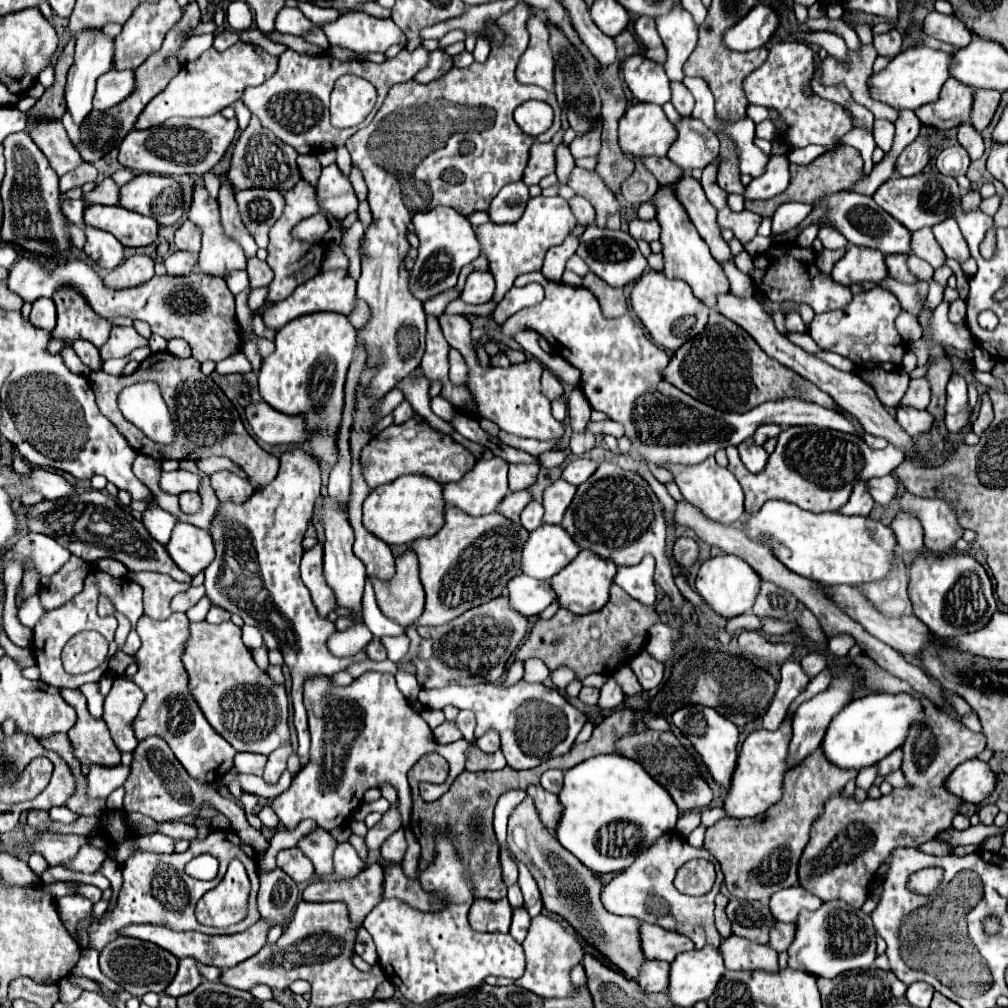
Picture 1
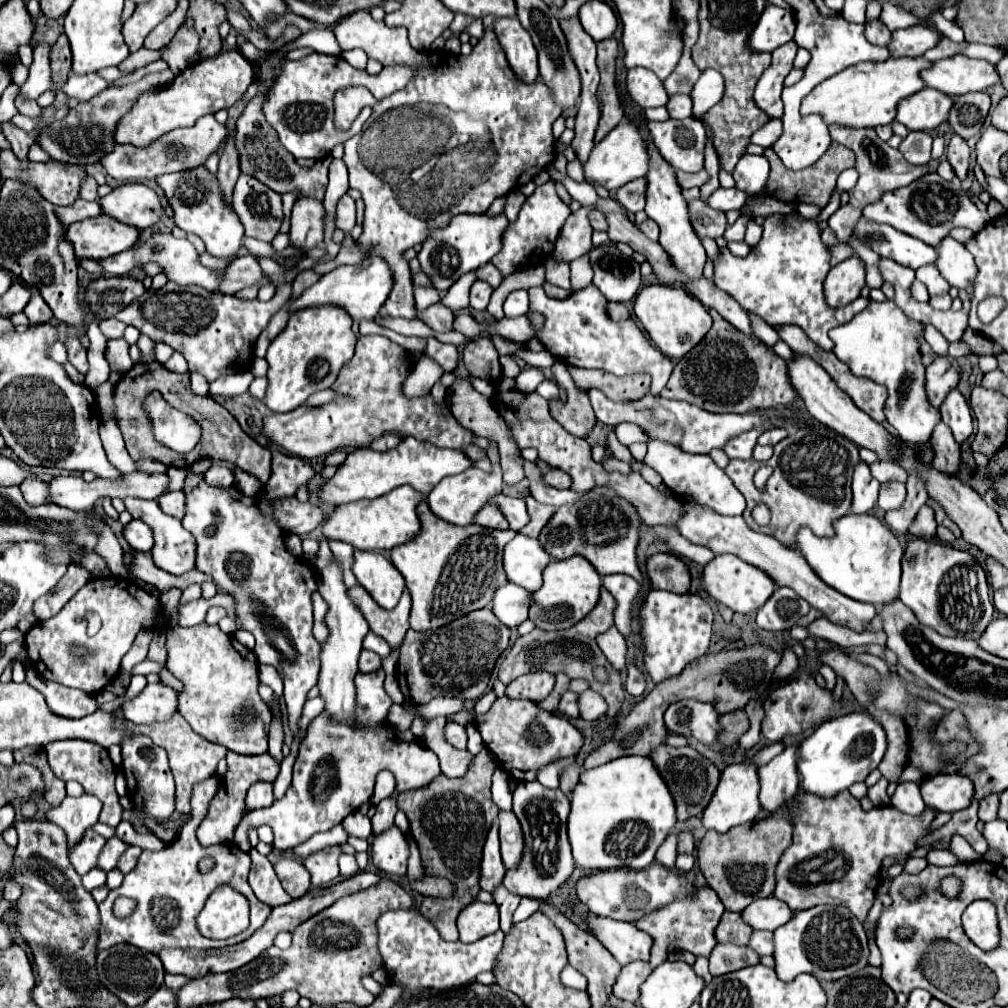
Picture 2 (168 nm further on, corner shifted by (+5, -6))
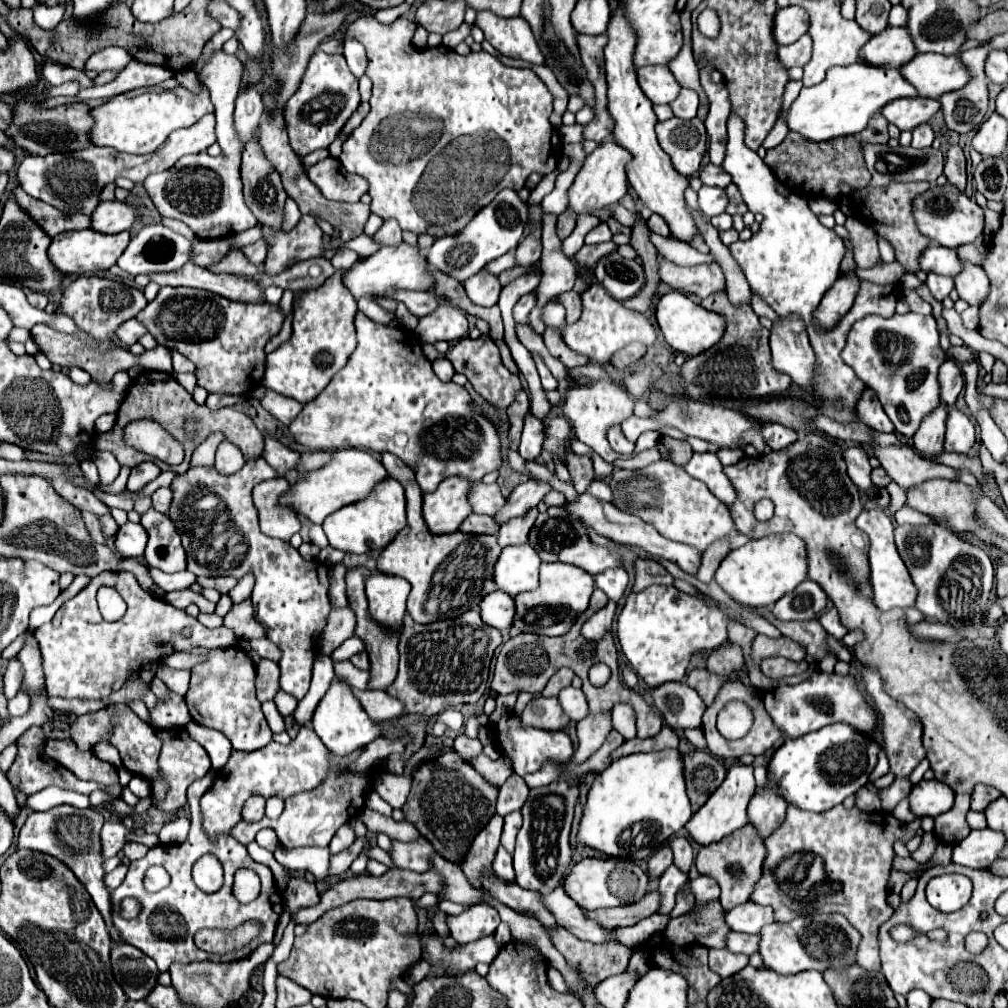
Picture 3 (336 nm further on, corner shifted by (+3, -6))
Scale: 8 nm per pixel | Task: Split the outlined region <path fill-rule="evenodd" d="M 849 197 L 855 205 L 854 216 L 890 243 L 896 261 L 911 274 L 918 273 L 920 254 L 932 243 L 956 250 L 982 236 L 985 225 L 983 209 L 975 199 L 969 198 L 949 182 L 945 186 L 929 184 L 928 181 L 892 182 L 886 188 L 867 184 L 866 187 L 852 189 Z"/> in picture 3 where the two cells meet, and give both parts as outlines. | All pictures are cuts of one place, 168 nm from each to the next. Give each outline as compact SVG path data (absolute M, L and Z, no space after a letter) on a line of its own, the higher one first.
M928 181L892 182L886 188L876 188L867 184L866 187L852 189L851 203L854 203L854 216L859 221L870 225L882 239L886 239L893 247L896 261L903 266L906 272L916 274L920 270L919 257L927 247L933 243L927 236L919 232L913 213L913 200L930 189Z
M949 182L945 186L930 184L930 189L913 200L913 213L919 232L934 244L957 249L966 243L973 243L982 236L985 225L984 212L973 197L969 198Z

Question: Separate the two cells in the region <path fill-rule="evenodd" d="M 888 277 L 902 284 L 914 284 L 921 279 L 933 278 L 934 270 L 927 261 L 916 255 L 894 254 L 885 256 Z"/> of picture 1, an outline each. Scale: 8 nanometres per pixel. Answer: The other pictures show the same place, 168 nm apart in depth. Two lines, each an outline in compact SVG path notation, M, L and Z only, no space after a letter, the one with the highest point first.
M904 254L885 256L888 277L902 284L914 284L919 282L914 275L911 275L910 271L907 271L906 259L907 256Z
M909 254L906 259L907 271L918 280L933 278L934 270L927 261Z

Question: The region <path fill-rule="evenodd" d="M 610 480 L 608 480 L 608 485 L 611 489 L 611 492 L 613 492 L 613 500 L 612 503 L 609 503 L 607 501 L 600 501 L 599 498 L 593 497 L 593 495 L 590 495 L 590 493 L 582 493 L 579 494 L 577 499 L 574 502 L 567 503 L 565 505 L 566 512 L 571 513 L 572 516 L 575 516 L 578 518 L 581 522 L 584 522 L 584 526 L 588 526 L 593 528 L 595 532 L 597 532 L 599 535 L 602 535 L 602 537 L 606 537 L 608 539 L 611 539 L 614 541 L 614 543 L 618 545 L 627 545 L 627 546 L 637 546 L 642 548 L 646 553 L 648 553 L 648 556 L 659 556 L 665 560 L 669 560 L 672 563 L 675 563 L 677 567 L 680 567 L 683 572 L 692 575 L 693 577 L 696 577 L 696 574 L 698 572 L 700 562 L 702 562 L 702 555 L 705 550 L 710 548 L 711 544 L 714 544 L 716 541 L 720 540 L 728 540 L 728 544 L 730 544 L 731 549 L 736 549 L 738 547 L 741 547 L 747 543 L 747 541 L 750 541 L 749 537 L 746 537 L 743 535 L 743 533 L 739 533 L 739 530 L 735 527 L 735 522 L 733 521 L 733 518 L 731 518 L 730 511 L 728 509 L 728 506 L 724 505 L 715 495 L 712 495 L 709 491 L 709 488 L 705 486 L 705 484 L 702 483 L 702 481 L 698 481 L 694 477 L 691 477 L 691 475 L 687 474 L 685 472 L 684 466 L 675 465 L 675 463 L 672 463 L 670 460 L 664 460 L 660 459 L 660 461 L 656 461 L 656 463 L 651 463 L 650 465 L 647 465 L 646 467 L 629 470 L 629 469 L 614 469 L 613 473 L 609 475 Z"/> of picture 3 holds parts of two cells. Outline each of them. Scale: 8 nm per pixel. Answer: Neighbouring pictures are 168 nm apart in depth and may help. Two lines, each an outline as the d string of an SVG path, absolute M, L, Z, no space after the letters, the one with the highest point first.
M660 459L639 469L614 469L609 476L607 482L613 492L614 507L639 517L670 541L690 545L700 552L705 552L711 544L724 539L728 540L732 550L750 541L749 537L736 529L728 506L712 495L702 481L687 474L684 466Z
M590 493L579 494L574 502L565 505L566 512L584 522L584 526L593 528L595 532L602 537L606 537L614 541L618 545L637 546L642 548L648 556L659 556L665 560L675 563L683 572L696 577L700 562L702 562L703 552L699 549L692 548L690 545L684 545L676 541L670 541L662 537L655 527L646 524L639 517L630 515L627 512L620 511L614 507L612 503L600 501L599 498L593 497Z

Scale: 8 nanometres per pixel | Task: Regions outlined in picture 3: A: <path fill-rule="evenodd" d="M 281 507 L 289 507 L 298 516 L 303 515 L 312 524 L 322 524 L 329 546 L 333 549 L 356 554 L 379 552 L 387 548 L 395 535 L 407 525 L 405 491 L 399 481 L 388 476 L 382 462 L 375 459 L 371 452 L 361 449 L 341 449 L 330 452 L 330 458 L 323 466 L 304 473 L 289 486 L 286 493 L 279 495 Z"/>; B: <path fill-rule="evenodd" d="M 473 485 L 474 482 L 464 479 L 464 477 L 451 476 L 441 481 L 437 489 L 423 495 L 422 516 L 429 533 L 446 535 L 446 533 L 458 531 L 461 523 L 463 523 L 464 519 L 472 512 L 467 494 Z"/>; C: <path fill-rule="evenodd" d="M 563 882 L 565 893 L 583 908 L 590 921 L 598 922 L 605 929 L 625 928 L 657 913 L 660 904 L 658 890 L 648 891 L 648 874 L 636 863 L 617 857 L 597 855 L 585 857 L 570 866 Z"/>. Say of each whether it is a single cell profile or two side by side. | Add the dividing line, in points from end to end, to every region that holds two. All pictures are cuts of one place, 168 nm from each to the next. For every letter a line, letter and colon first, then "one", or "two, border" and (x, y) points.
A: two, border (387, 475), (362, 499), (337, 508), (322, 523)
B: one
C: two, border (645, 893), (641, 899), (627, 904), (595, 910), (583, 910)

